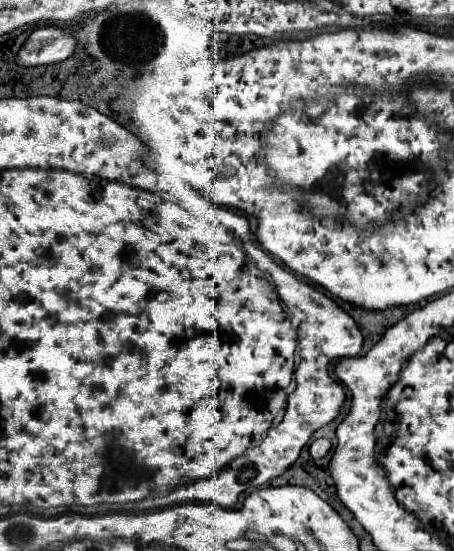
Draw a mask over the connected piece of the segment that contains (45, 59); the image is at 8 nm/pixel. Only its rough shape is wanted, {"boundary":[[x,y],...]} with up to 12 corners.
{"boundary":[[56,26],[34,30],[18,52],[22,66],[70,58],[76,38]]}

